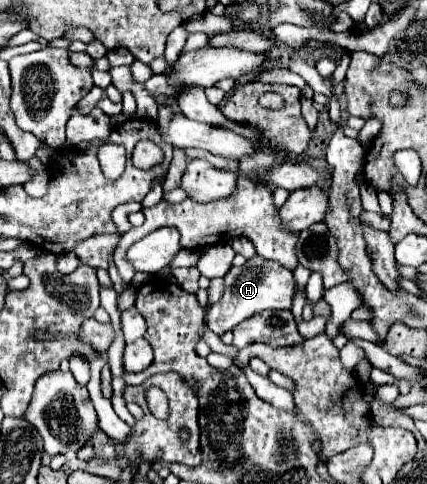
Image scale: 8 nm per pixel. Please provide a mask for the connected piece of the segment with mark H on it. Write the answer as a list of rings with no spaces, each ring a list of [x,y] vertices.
[[[253,256],[239,268],[231,268],[225,274],[225,292],[219,302],[215,302],[207,314],[205,324],[211,332],[221,336],[227,330],[233,330],[239,322],[263,310],[291,310],[293,296],[297,294],[297,284],[293,280],[293,272],[285,270],[279,262],[269,262],[261,256]]]

